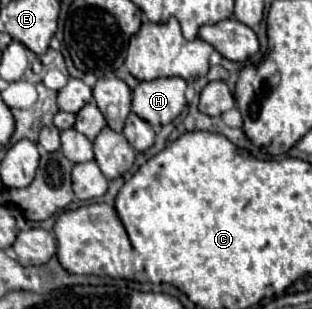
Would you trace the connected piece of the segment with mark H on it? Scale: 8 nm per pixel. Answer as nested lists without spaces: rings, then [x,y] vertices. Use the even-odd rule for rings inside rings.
[[[180,77],[142,81],[132,91],[132,111],[150,125],[166,125],[182,113],[184,89],[186,81]]]

